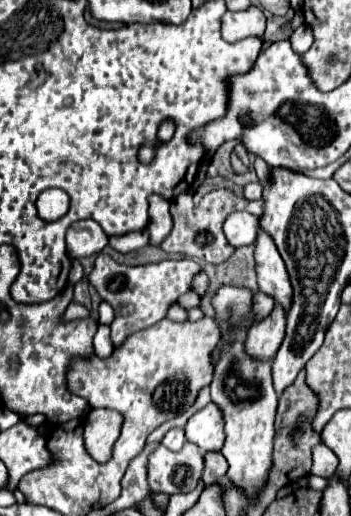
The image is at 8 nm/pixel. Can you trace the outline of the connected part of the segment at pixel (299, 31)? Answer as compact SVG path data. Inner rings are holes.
M299 26L299 28L293 30L293 34L291 34L289 40L291 40L291 48L293 48L295 52L303 54L303 52L307 52L307 50L311 48L311 44L313 44L313 32L311 32L309 26Z

